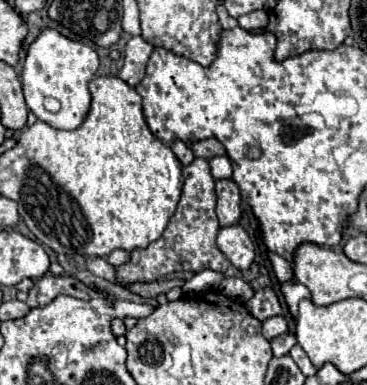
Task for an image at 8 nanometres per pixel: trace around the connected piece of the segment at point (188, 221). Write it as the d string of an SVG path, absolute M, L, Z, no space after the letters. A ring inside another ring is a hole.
M195 158L189 166L183 168L183 194L163 236L143 250L133 250L131 258L115 268L115 284L127 288L129 284L153 282L179 270L201 272L205 268L211 268L217 272L225 272L229 268L229 260L219 252L215 244L219 228L221 226L215 216L215 180L211 176L207 160Z

